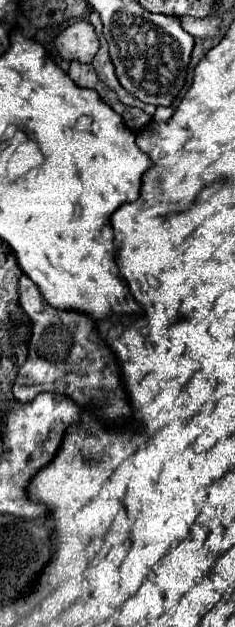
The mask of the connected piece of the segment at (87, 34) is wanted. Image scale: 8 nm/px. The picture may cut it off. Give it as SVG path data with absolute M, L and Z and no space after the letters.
M77 21L55 39L55 47L59 49L61 57L69 61L77 59L81 63L91 63L99 49L99 39L89 21Z

